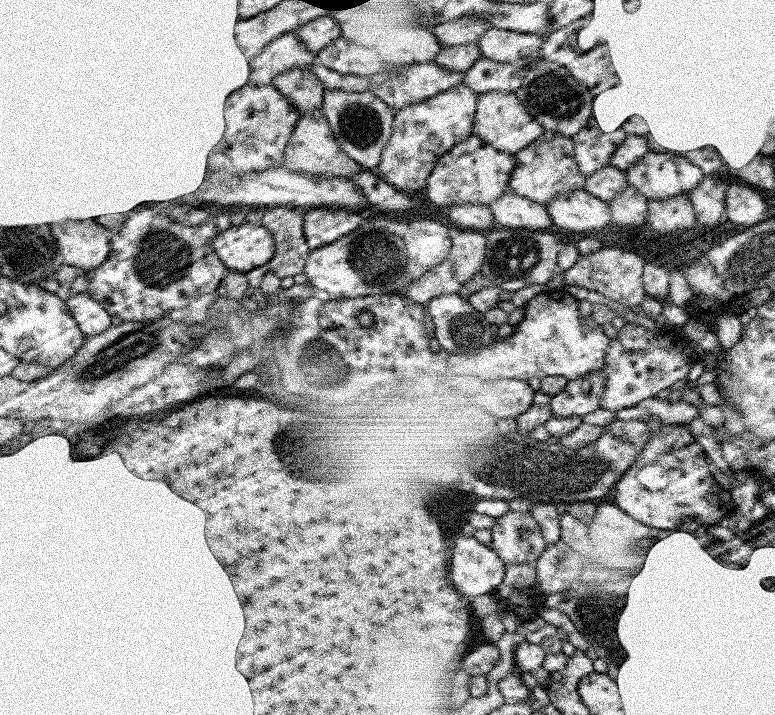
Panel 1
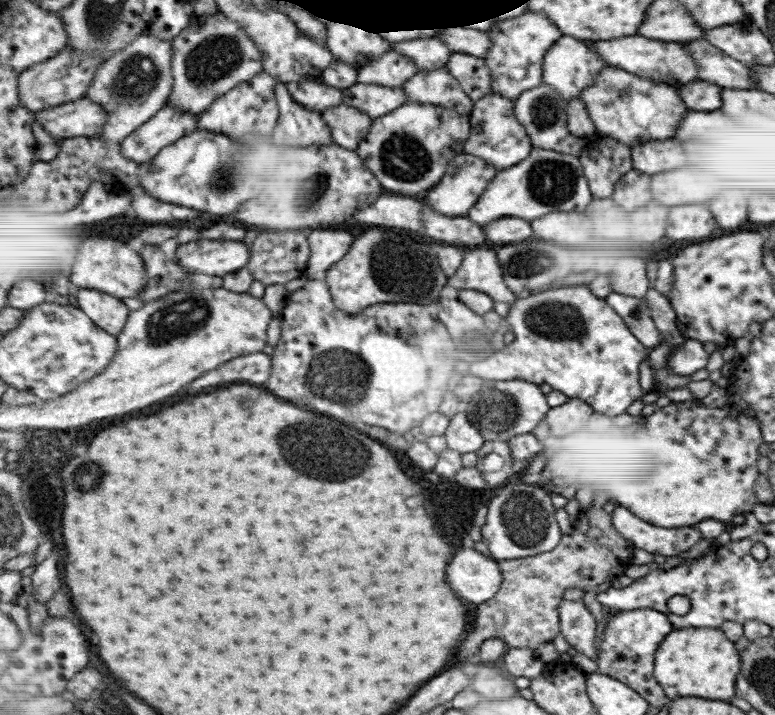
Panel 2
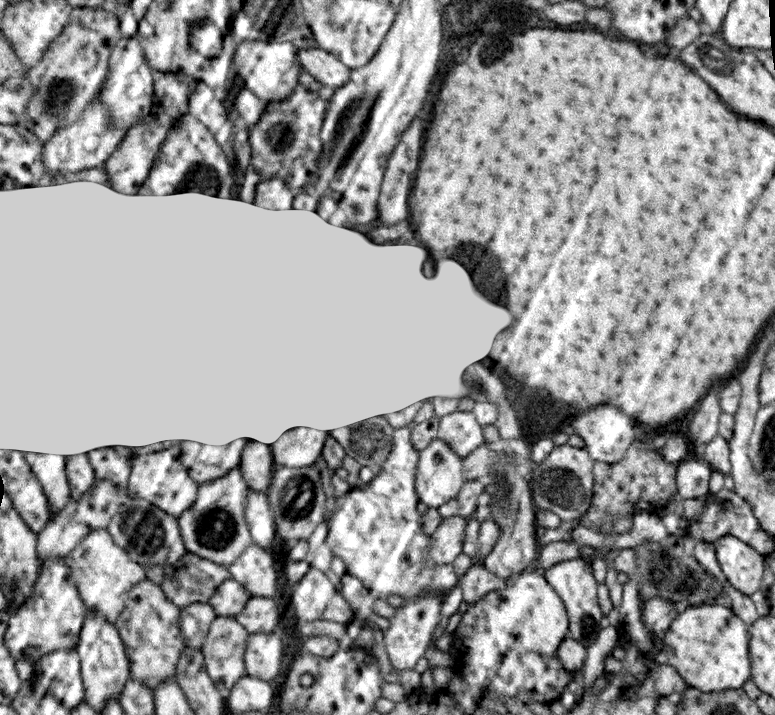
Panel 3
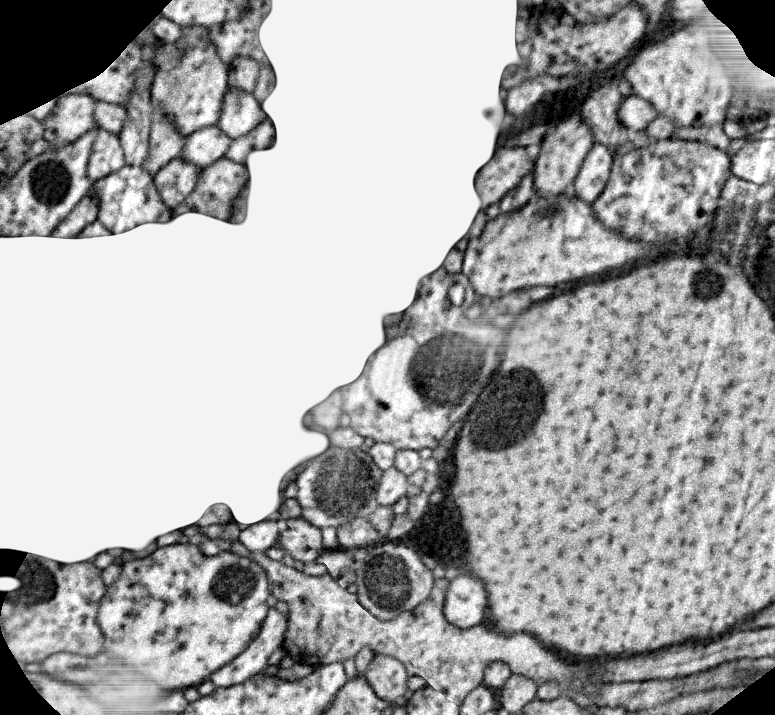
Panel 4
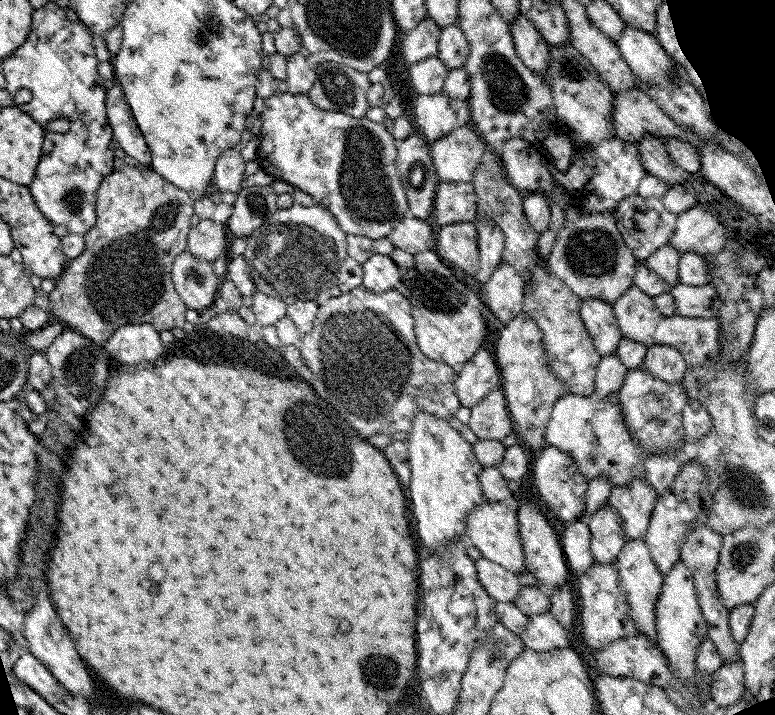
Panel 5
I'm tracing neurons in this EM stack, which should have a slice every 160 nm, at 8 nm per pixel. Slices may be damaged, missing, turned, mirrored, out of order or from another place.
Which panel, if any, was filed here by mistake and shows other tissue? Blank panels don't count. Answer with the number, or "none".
none

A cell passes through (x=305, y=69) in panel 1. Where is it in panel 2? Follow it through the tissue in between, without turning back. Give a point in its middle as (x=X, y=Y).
(x=299, y=127)

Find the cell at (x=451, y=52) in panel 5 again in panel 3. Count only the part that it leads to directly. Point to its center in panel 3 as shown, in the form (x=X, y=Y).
(x=231, y=597)

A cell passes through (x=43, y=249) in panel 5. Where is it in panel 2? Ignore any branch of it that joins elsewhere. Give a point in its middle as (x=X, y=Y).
(x=627, y=651)

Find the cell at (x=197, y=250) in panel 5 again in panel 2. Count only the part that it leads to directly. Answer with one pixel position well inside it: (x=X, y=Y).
(x=561, y=474)

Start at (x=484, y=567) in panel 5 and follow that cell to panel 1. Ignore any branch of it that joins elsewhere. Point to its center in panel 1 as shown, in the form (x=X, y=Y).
(x=93, y=319)

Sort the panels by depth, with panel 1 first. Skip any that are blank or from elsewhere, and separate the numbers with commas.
1, 3, 2, 4, 5

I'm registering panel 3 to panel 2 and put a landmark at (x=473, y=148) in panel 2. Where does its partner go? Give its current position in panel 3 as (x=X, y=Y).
(x=182, y=453)

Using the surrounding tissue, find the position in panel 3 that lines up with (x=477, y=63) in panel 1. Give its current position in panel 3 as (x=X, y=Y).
(x=97, y=462)

